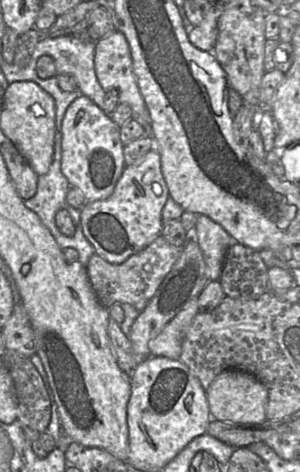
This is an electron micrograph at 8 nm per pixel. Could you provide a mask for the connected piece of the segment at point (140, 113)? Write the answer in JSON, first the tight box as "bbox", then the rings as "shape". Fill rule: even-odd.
{"bbox":[94,31,149,126],"shape":[[[114,31],[110,35],[96,41],[94,66],[97,79],[104,91],[117,90],[119,103],[124,103],[130,106],[133,112],[132,118],[149,126],[148,110],[133,73],[130,47],[123,33]]]}

